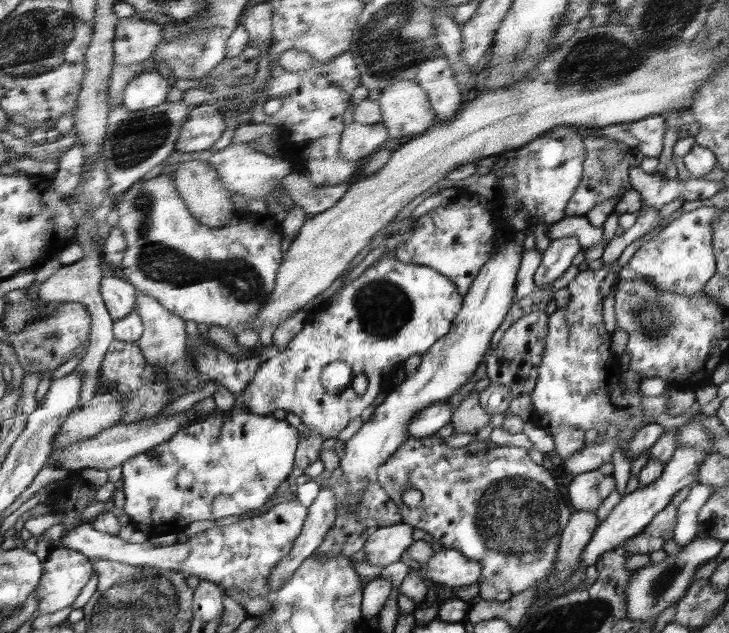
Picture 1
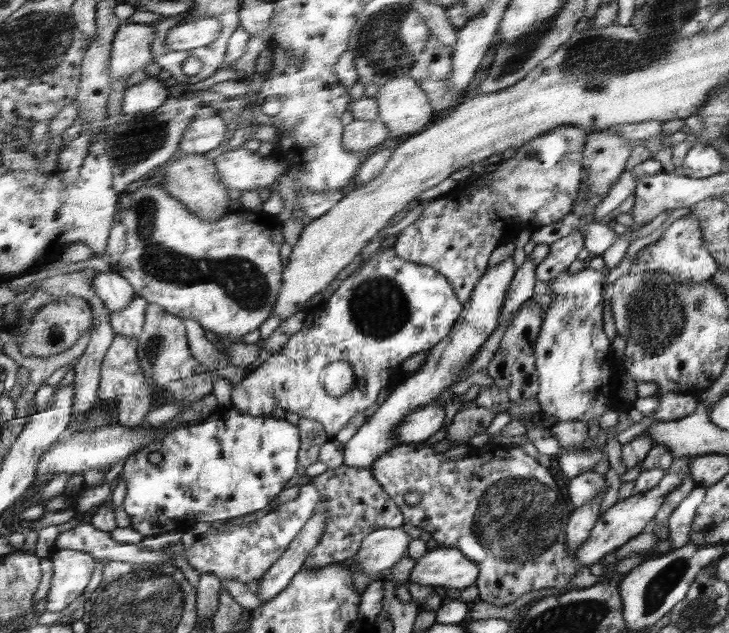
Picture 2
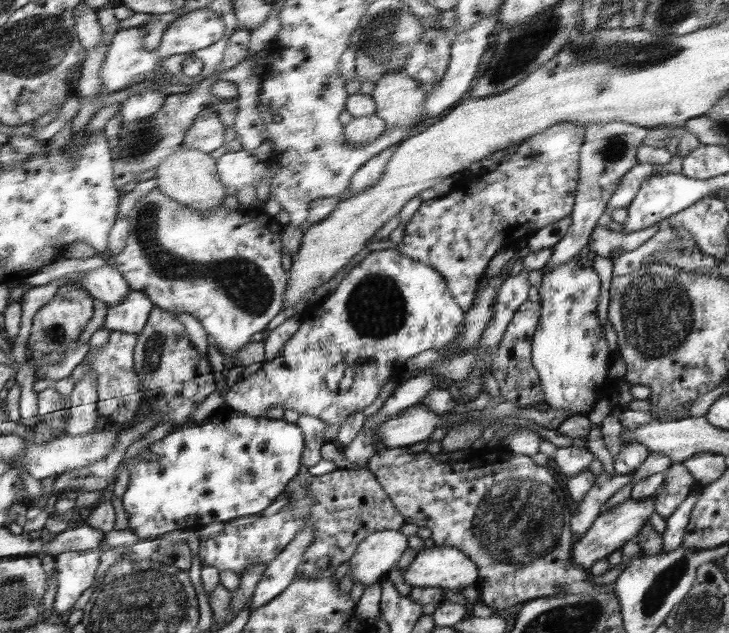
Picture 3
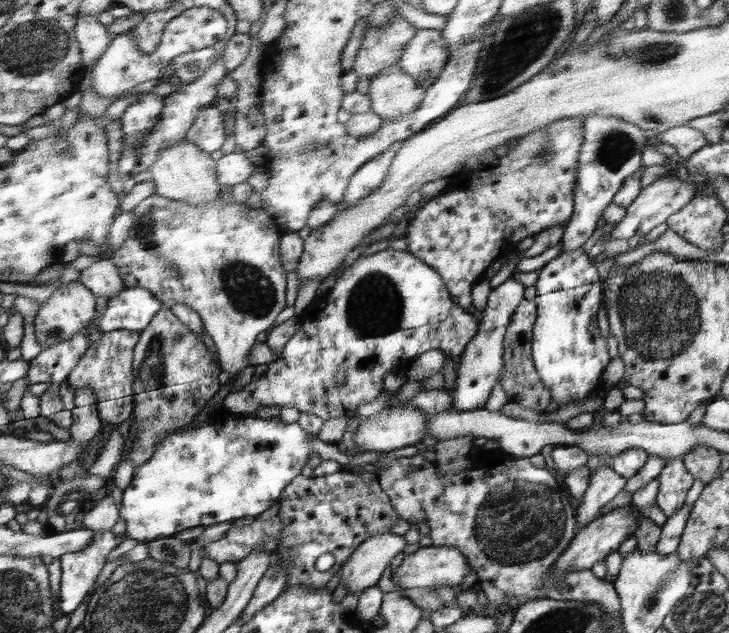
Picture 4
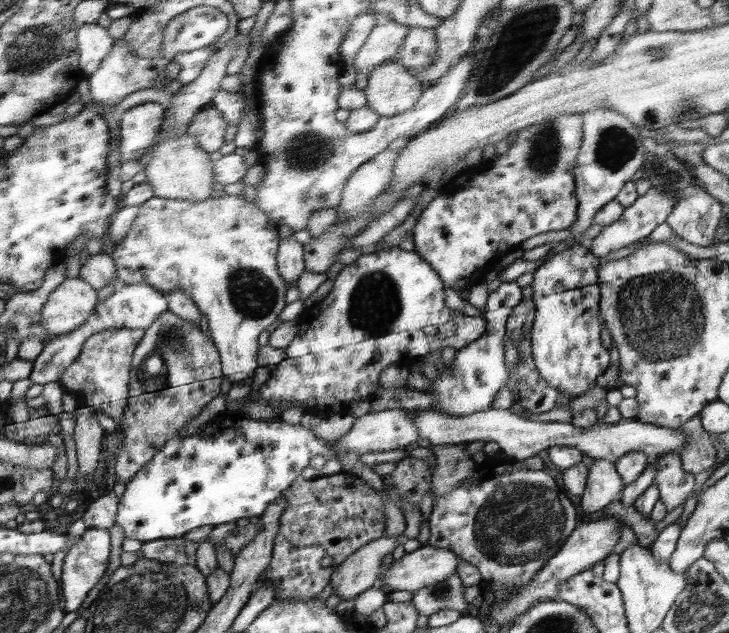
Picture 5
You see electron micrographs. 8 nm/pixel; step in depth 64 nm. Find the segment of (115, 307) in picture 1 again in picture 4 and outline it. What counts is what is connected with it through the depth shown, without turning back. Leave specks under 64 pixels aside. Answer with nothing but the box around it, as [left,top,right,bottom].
[79,258,126,300]

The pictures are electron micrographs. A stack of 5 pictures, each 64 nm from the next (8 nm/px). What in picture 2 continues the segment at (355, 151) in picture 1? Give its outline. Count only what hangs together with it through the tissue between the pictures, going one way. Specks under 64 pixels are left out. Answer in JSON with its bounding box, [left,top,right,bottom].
[344,120,389,152]

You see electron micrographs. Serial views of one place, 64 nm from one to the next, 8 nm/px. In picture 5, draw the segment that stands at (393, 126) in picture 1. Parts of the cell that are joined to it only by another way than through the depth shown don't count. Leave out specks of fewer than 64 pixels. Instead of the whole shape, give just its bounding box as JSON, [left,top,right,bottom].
[363,61,423,117]

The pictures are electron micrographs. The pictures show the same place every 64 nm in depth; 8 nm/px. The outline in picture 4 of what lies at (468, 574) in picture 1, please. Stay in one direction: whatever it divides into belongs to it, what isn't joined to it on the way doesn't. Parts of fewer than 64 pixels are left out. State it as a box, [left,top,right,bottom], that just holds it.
[392,544,471,590]

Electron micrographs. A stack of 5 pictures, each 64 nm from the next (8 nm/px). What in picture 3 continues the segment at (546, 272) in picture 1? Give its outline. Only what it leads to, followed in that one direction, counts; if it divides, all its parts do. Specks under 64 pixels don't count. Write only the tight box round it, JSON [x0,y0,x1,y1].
[540,121,653,274]

